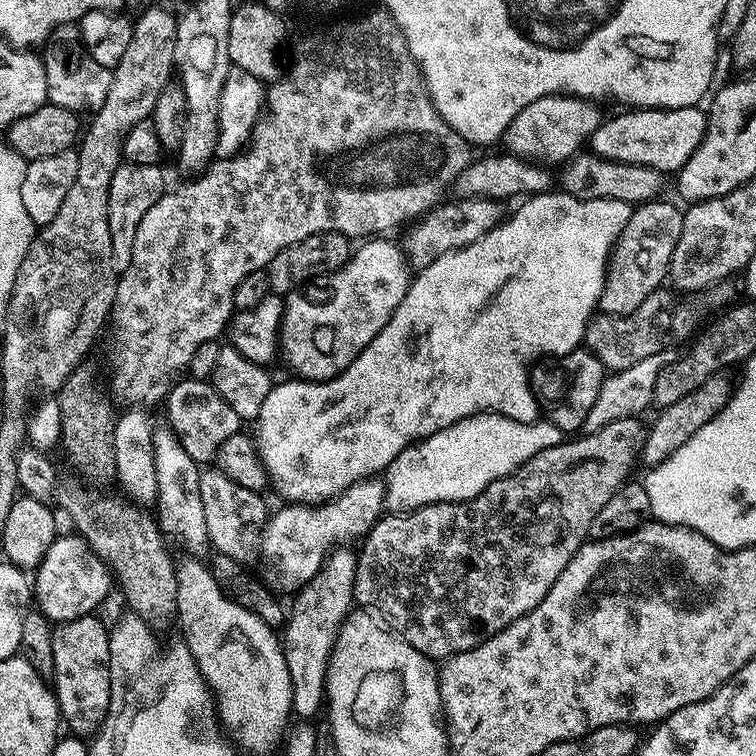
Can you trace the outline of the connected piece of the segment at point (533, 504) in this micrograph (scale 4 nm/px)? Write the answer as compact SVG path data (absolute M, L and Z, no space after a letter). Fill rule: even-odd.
M634 416L622 418L602 426L602 430L581 435L581 440L565 439L550 450L534 454L518 471L490 482L482 494L469 500L381 515L358 548L355 603L434 662L443 662L498 634L546 598L558 574L566 570L572 555L589 539L590 522L594 522L598 510L624 487L625 476L644 445L646 428L640 422Z

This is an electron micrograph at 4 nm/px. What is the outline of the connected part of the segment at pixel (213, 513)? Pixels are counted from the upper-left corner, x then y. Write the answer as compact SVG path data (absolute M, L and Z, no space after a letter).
M212 466L200 473L200 493L202 494L202 510L206 514L206 534L208 543L216 552L226 554L234 558L239 564L252 566L259 556L262 556L262 545L264 543L264 531L270 519L270 508L264 505L264 496L254 490L246 490L246 486L238 486L219 467Z

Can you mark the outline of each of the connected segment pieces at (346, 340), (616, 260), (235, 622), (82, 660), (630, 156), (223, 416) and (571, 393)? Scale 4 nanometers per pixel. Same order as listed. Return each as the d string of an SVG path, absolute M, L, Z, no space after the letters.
M392 238L365 239L361 243L364 245L361 248L359 245L337 272L288 293L284 300L284 321L280 324L282 356L288 359L289 366L296 371L293 373L299 379L322 381L342 374L342 370L346 370L346 366L350 366L350 362L354 362L354 358L358 358L358 354L362 354L362 350L374 342L382 326L390 322L390 314L398 310L398 302L406 298L406 290L412 284L414 272L405 249L400 249L388 239Z
M664 198L649 200L647 204L633 207L632 217L626 222L616 246L610 257L610 269L608 279L600 295L599 311L606 316L629 316L642 306L642 302L649 300L657 291L656 287L665 283L670 266L670 258L674 254L674 246L678 246L678 238L682 234L682 222L684 212L676 209L674 205L667 204Z
M181 559L176 565L178 594L174 620L180 623L179 635L190 654L194 654L194 662L216 701L221 725L230 733L237 749L266 752L279 740L280 731L288 724L288 716L293 715L292 687L289 671L286 670L281 637L273 628L266 626L262 618L250 614L250 610L246 610L223 592L214 578L211 567L205 561L204 564L200 561L203 559L188 559L192 560Z
M99 615L83 616L57 623L52 629L52 645L54 646L54 666L51 683L54 685L56 701L65 725L68 724L73 733L81 738L88 738L95 733L110 706L110 628L99 620Z
M699 107L642 108L626 110L622 116L605 119L588 139L591 155L603 160L617 160L623 164L641 164L661 174L679 173L680 168L698 150L704 140L708 117Z
M191 378L177 381L165 399L165 406L169 429L195 463L211 463L220 452L222 442L232 437L242 426L242 421L234 410L227 405L226 400L209 381Z
M581 346L565 356L549 356L535 361L530 369L530 383L534 398L547 419L558 425L561 433L568 434L572 424L583 425L590 406L594 406L594 398L598 398L598 390L602 390L605 375L602 361L587 347Z

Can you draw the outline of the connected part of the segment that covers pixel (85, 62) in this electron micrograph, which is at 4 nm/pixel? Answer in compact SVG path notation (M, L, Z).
M79 23L56 25L43 45L42 59L46 70L48 103L77 114L94 114L104 105L106 94L110 94L112 69L98 66L98 62L94 62L83 42Z

